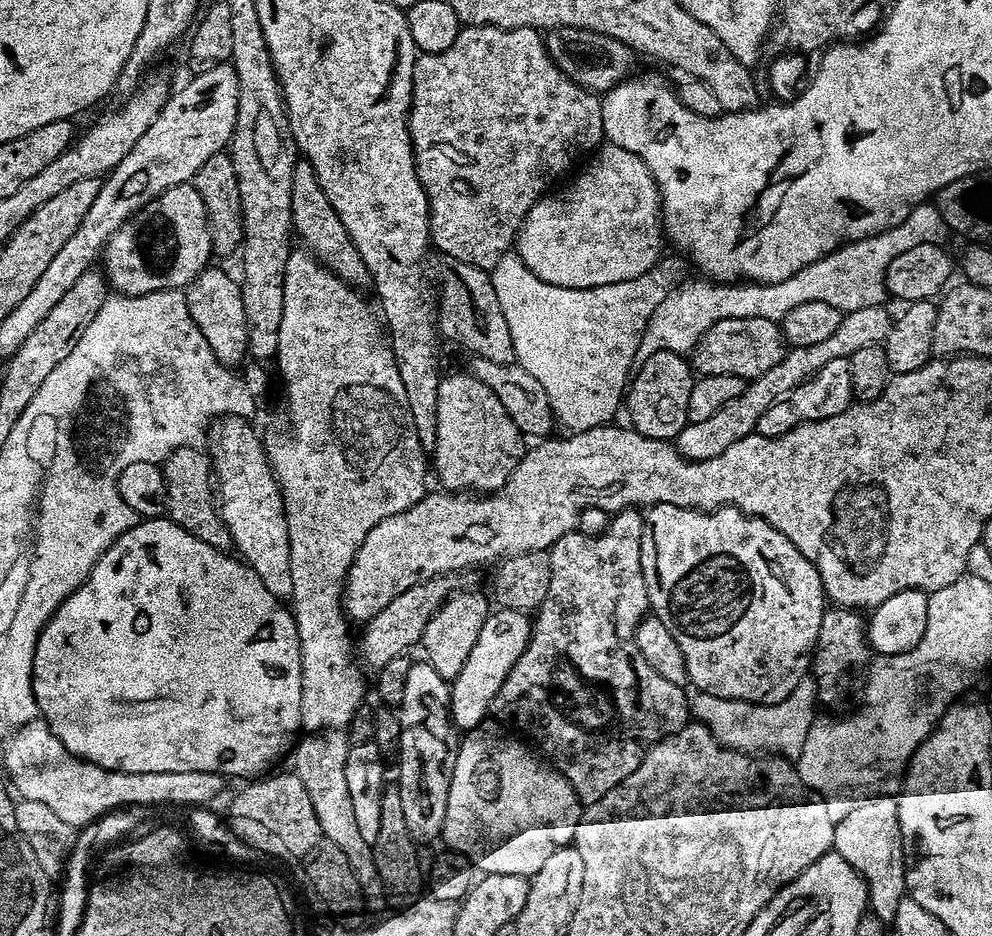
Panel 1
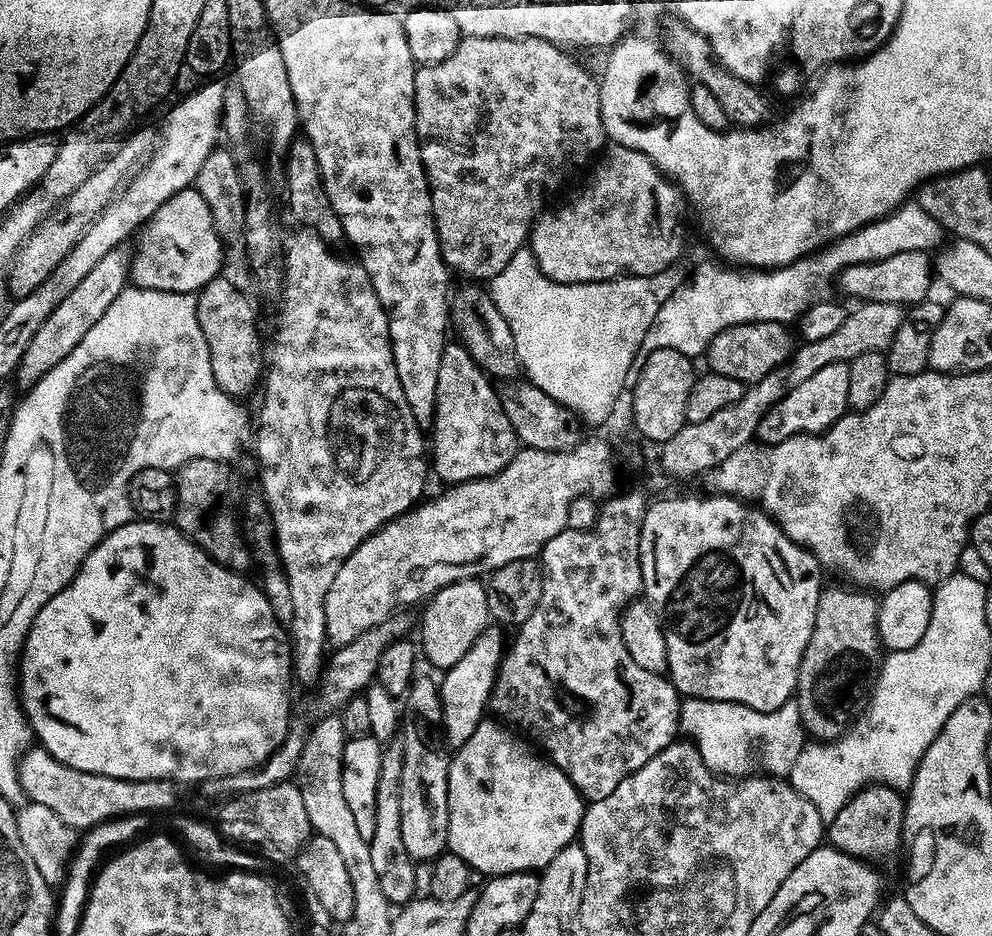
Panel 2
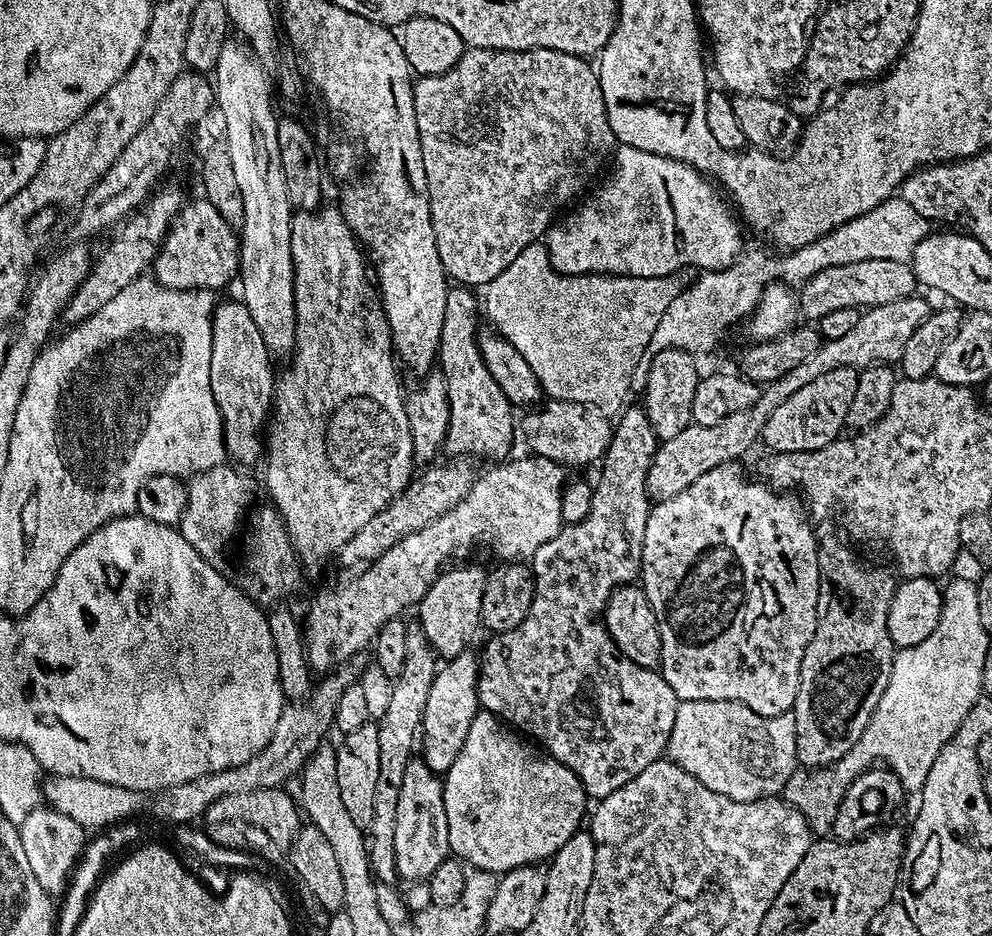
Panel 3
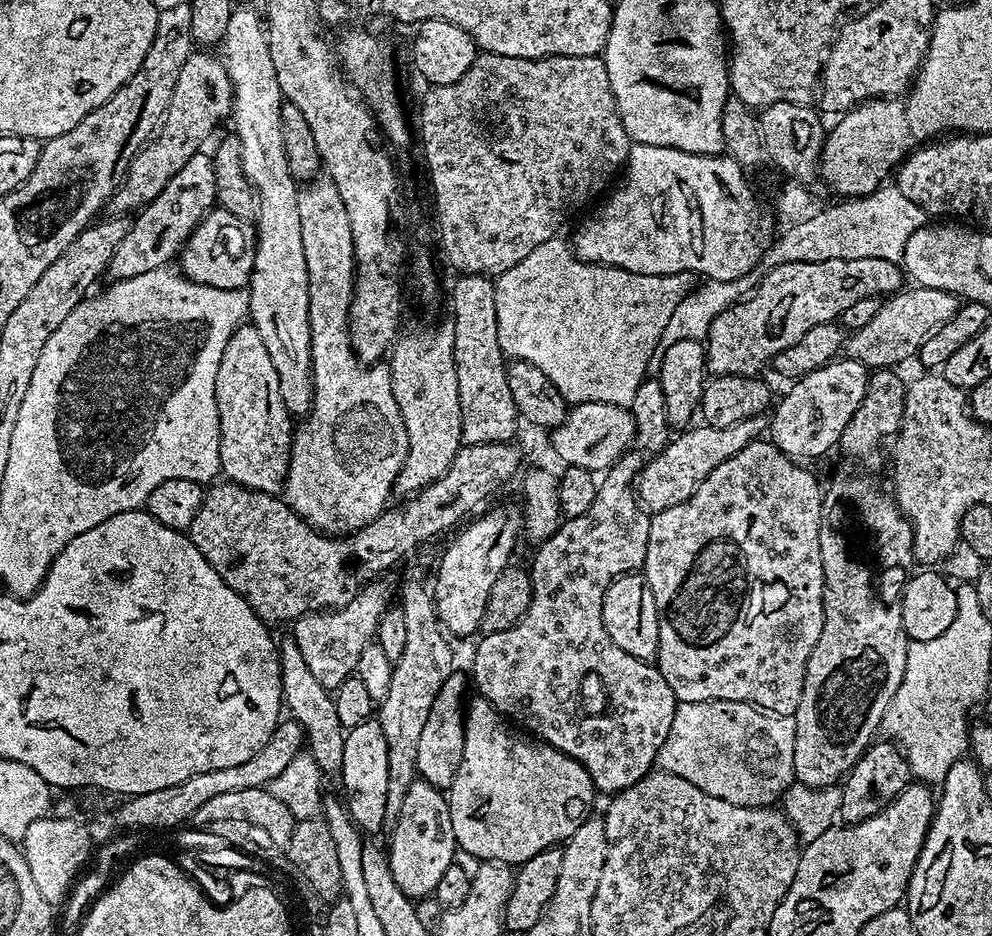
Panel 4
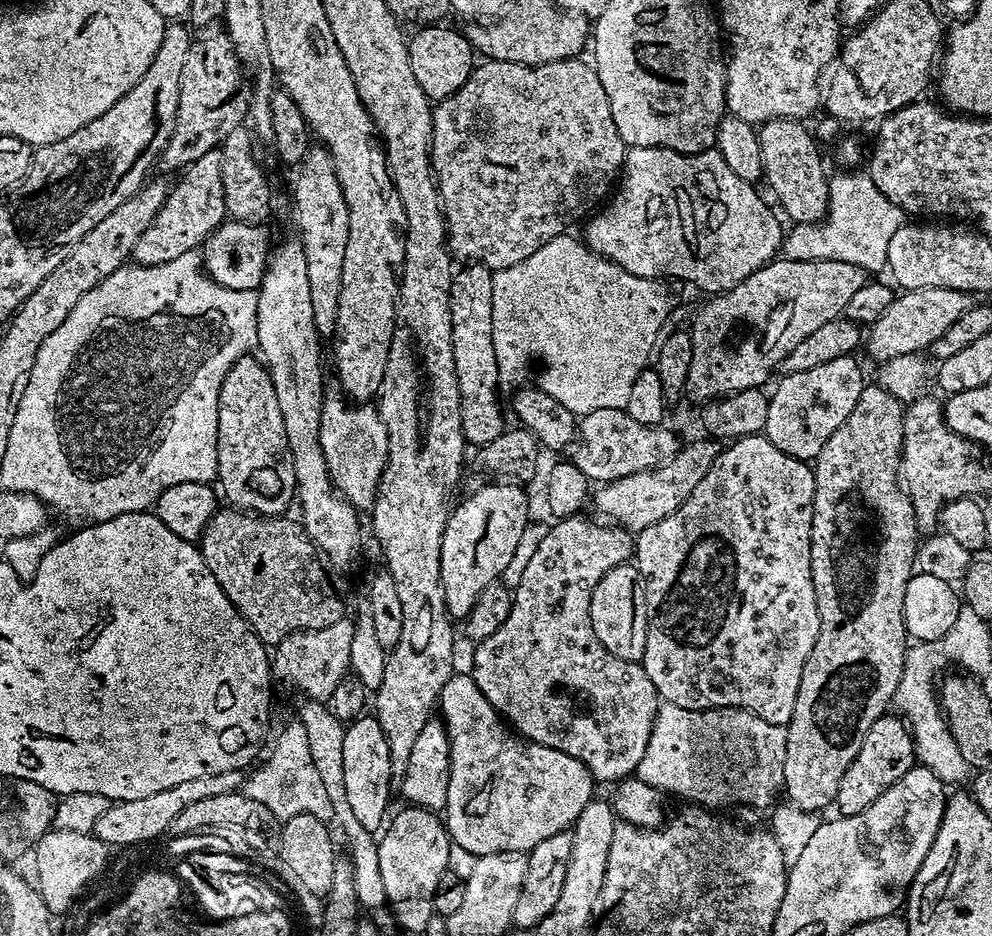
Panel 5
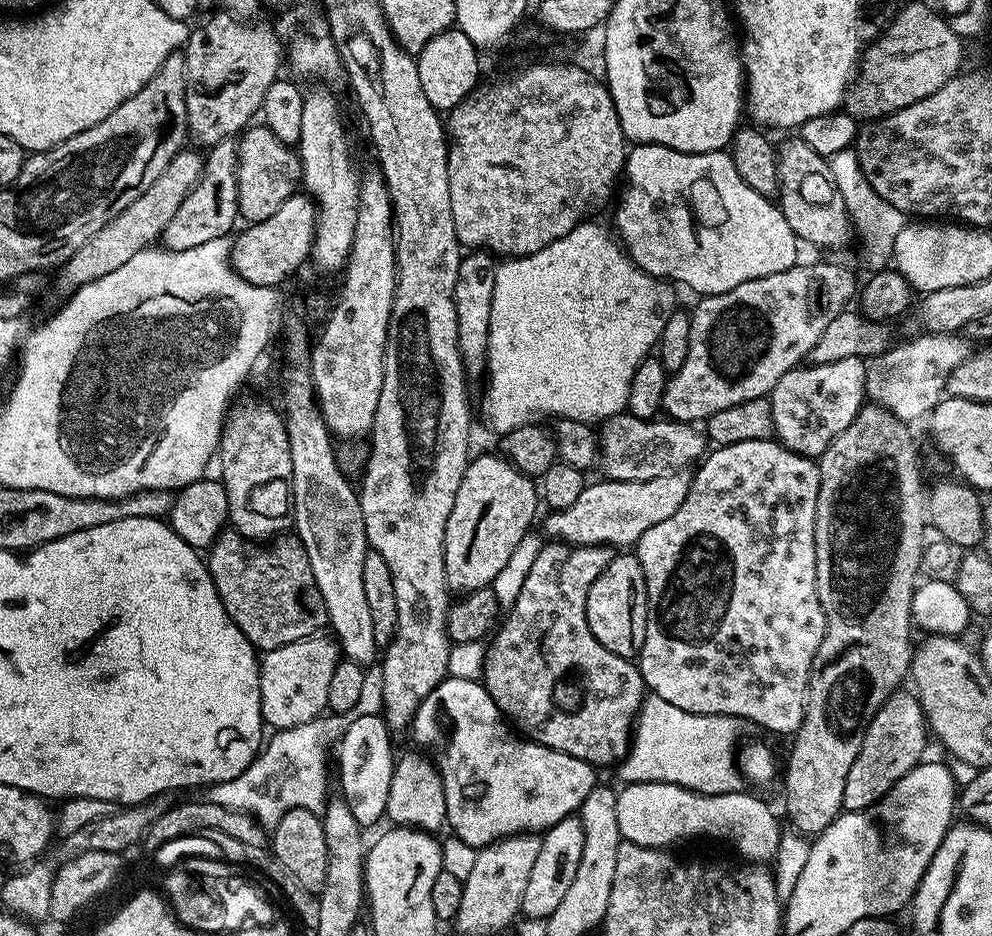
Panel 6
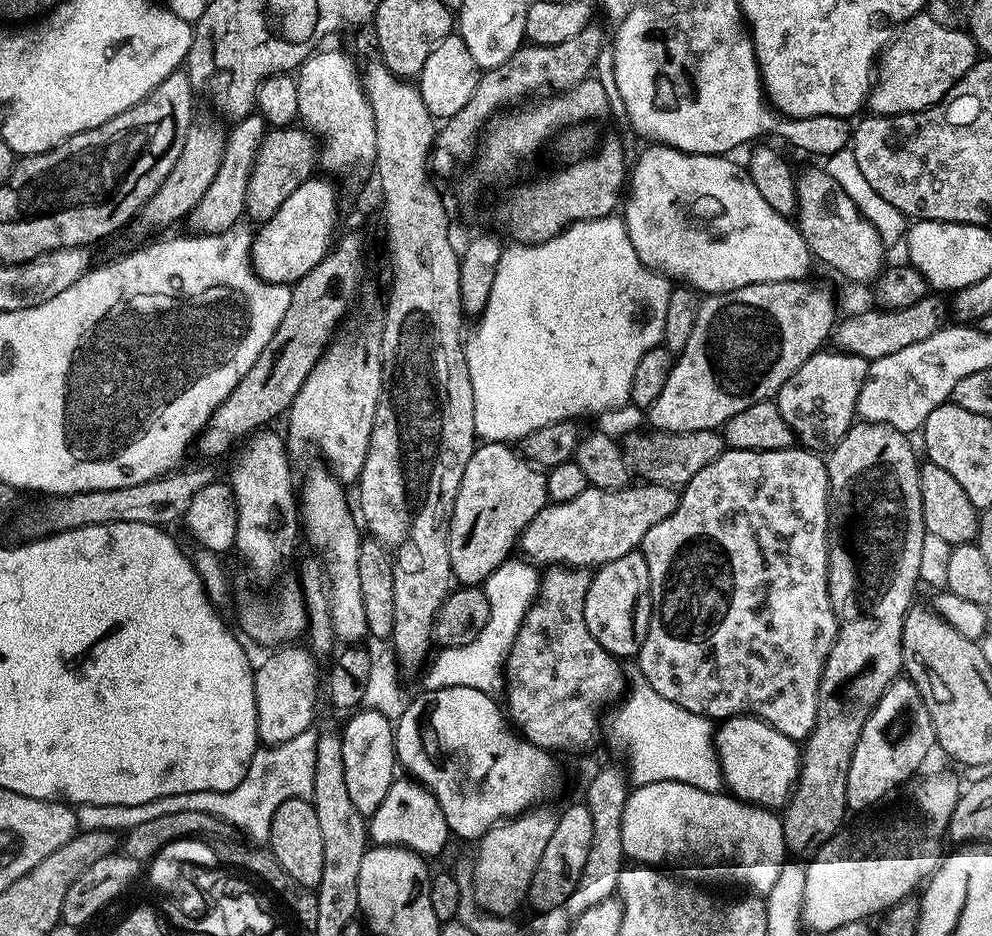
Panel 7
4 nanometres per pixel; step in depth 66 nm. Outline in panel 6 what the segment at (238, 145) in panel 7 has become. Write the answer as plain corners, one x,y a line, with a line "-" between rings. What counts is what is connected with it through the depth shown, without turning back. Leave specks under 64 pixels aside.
229,138
207,149
200,181
190,190
190,194
186,194
182,206
178,206
174,218
170,218
170,224
163,232
162,244
167,251
194,250
194,246
202,246
205,242
214,242
214,238
228,236
231,228
238,224
237,147
237,141

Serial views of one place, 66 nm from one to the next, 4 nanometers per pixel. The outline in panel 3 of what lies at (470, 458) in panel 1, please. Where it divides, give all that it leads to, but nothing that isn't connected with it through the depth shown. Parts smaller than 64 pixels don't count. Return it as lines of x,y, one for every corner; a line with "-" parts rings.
452,286
446,294
446,318
442,318
438,357
438,372
444,378
448,395
448,433
444,439
443,451
449,452
448,456
452,458
485,456
492,460
488,462
496,462
507,457
507,452
512,448
514,406
506,394
502,394
490,370
486,370
476,328
478,296
472,292
475,291
468,286

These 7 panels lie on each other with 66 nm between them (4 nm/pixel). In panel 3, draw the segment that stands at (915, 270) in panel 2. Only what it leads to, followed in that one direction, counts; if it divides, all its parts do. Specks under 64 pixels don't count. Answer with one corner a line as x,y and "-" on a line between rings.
874,258
830,266
803,281
801,288
804,289
800,292
800,308
812,319
809,321
816,322
820,317
830,314
830,310
867,310
874,306
886,306
886,302
898,302
898,298
915,296
918,292
918,281
911,263
900,258

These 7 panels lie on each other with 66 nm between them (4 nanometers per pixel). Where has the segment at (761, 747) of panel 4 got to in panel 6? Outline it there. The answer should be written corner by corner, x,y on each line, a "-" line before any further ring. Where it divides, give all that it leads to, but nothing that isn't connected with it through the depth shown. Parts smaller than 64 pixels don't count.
645,695
644,705
636,717
632,743
628,755
620,761
621,781
624,784
645,784
646,782
662,782
677,784
707,796
723,792
739,792
742,788
742,777
738,767
738,745
742,721
737,716
695,716
686,710
678,710
678,706
670,706
662,698

